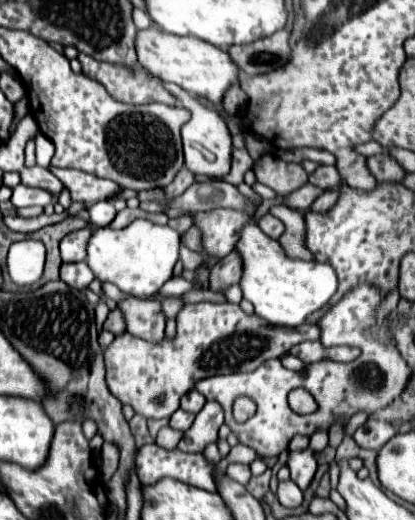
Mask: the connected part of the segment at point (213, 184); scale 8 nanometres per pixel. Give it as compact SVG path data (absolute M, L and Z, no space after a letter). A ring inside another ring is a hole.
M205 181L193 183L177 201L169 201L169 207L179 207L187 211L211 211L211 209L235 209L243 211L249 217L255 217L257 205L245 199L235 185L225 181Z

